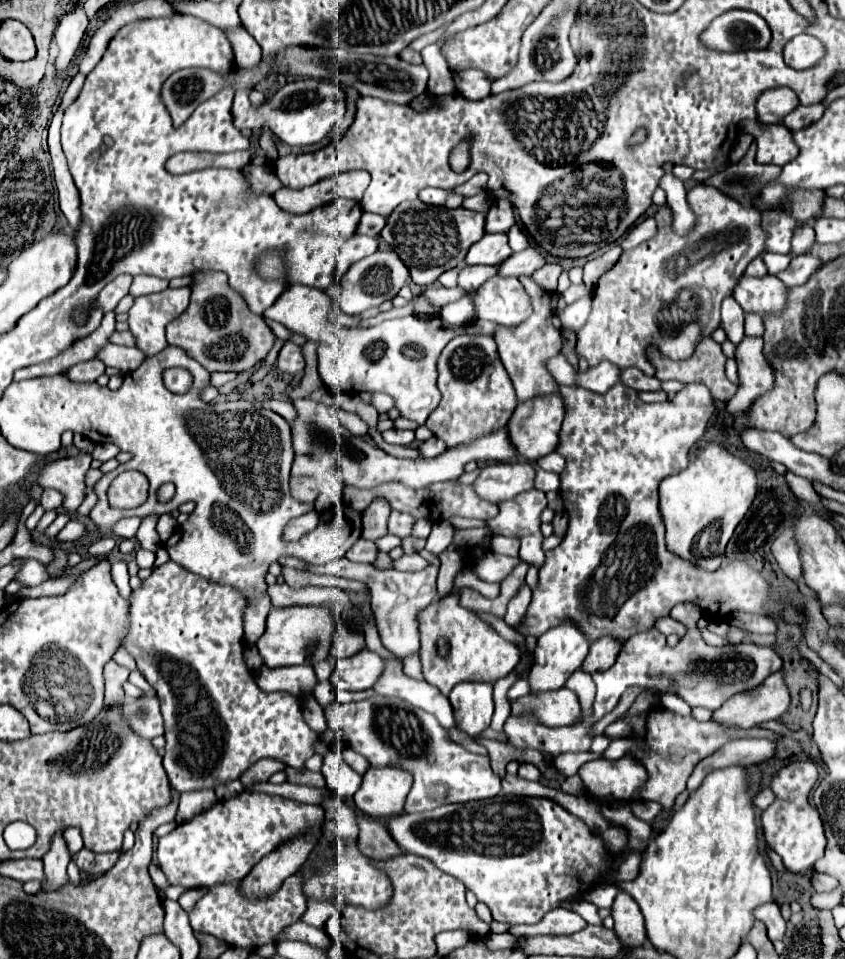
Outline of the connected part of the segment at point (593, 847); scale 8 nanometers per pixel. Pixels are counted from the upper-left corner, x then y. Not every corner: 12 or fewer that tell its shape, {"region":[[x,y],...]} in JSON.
{"region":[[547,798],[393,816],[405,854],[463,882],[495,920],[539,922],[615,868]]}

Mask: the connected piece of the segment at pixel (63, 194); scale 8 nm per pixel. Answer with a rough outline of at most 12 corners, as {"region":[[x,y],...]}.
{"region":[[63,110],[49,126],[49,154],[59,206],[69,226],[81,220],[79,192],[61,148]]}

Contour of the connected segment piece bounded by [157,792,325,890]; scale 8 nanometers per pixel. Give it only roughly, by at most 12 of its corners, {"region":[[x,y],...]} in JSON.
{"region":[[241,792],[159,838],[187,890],[243,880],[323,808]]}

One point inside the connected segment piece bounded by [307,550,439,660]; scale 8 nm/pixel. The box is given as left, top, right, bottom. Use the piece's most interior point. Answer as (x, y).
(397, 596)

